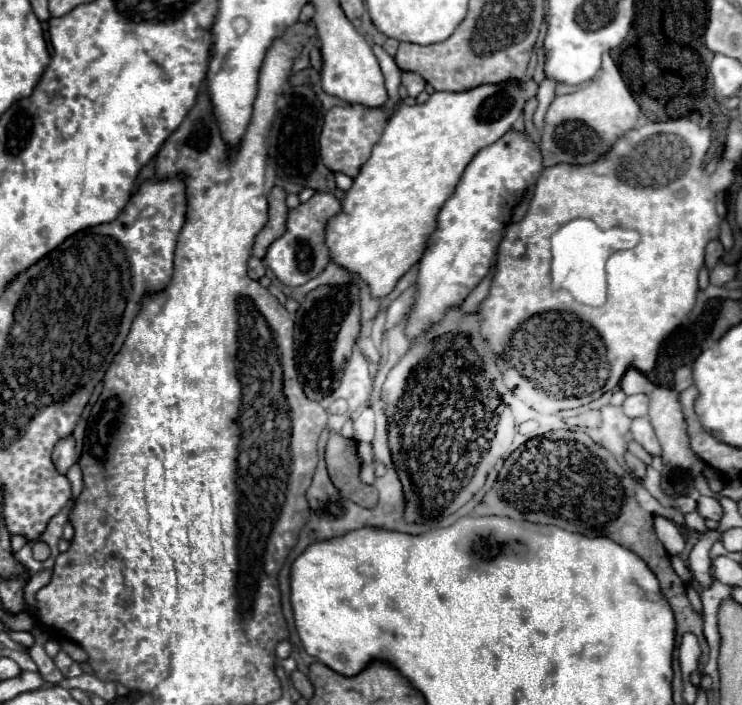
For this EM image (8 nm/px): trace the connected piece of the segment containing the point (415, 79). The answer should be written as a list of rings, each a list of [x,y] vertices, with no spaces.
[[[403,73],[401,85],[407,89],[409,97],[417,97],[425,89],[425,81],[417,73]]]

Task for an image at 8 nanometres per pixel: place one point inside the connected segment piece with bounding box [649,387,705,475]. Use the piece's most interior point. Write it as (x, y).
(665, 413)

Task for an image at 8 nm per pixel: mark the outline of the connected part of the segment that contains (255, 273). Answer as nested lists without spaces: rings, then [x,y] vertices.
[[[257,257],[249,259],[249,277],[251,279],[261,279],[265,275],[265,263]]]

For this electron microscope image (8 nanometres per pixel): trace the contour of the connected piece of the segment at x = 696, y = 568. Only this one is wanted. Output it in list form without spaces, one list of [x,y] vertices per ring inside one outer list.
[[[709,531],[709,533],[703,533],[699,537],[699,541],[695,543],[691,555],[689,555],[689,565],[695,573],[695,579],[699,581],[701,587],[709,587],[711,585],[711,577],[709,577],[709,565],[711,565],[711,559],[709,559],[709,549],[715,541],[719,541],[723,537],[721,531]]]

